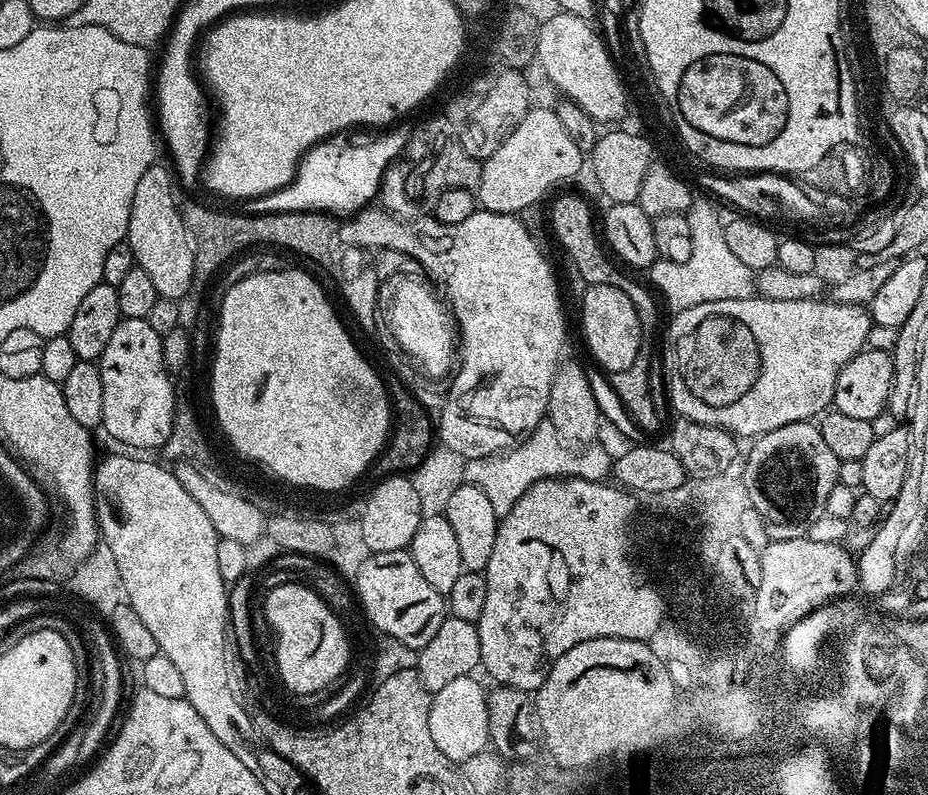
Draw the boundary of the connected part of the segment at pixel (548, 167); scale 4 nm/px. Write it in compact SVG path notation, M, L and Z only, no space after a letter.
M533 107L526 114L526 118L518 122L510 138L506 138L506 142L502 142L502 146L498 146L498 150L494 150L494 154L490 154L490 158L483 161L484 169L478 189L479 207L485 212L523 213L523 208L538 203L555 184L560 184L563 180L578 175L580 160L582 160L582 153L578 150L578 146L574 146L570 134L566 134L562 122L558 122L558 114L551 107Z

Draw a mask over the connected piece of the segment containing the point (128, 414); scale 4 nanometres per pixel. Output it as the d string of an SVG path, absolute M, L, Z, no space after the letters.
M130 318L121 319L120 324L110 337L110 343L106 350L102 350L100 359L100 373L102 374L102 425L103 431L108 431L120 444L125 444L125 449L140 450L136 448L163 449L164 443L170 438L174 418L176 417L176 401L178 393L172 389L173 377L170 375L164 359L162 358L162 346L164 341L150 326L147 320Z

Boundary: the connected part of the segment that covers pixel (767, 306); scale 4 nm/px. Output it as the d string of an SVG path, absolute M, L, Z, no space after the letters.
M751 296L746 299L722 299L718 302L699 303L698 306L679 309L673 316L676 317L669 322L668 337L664 340L664 376L668 379L668 396L672 399L675 415L699 424L714 424L740 438L764 436L778 426L786 426L803 420L811 421L819 417L832 404L834 386L838 382L838 374L842 366L846 366L846 362L850 362L850 358L857 356L859 352L865 351L873 335L871 332L874 332L872 317L867 307L859 304L838 304L831 298L784 301Z

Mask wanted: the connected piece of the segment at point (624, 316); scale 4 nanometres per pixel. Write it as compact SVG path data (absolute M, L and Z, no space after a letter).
M589 284L583 289L584 301L580 304L580 324L584 327L584 340L588 343L588 352L597 360L605 373L626 370L626 366L634 366L634 358L640 353L642 334L640 319L636 313L634 302L618 290L618 286L605 284Z

